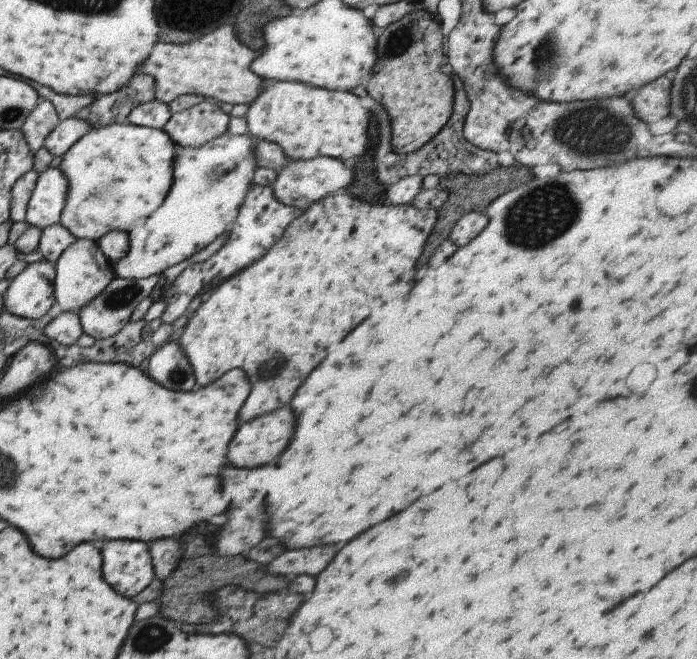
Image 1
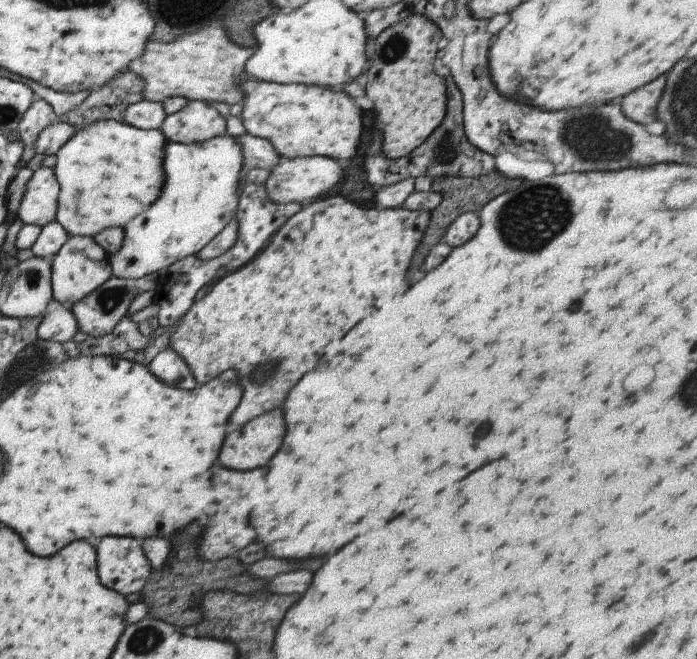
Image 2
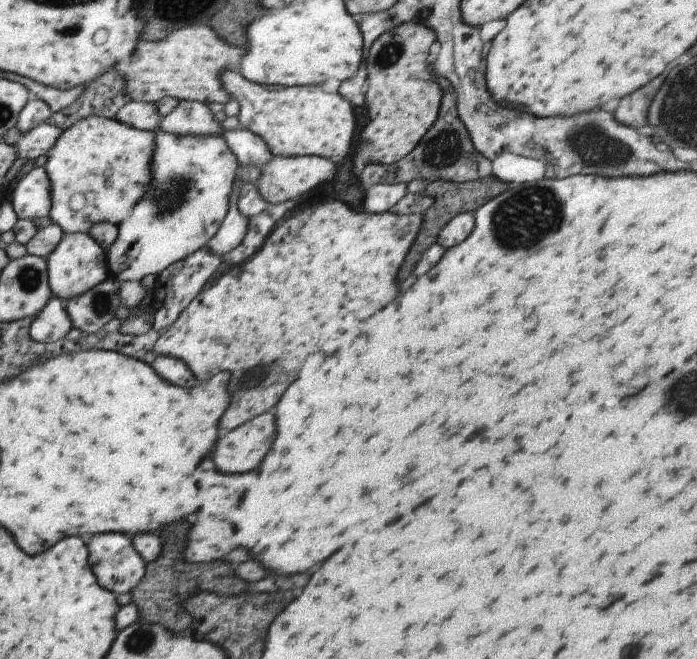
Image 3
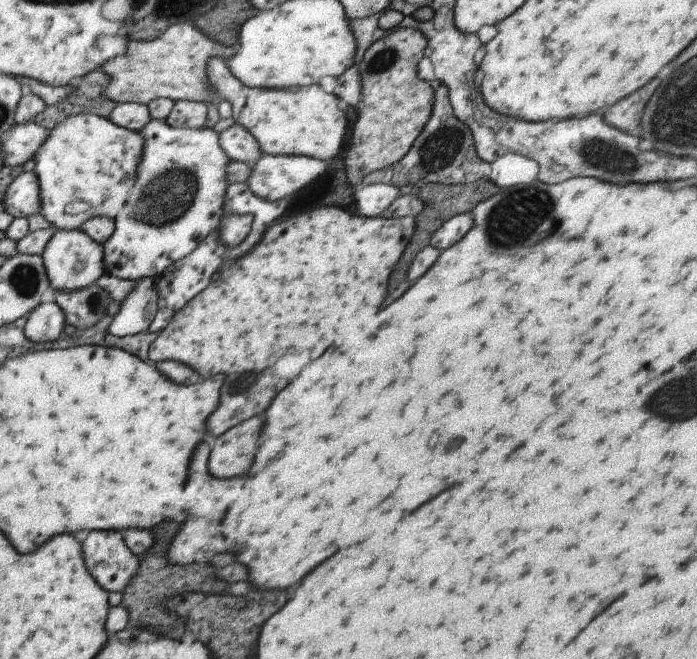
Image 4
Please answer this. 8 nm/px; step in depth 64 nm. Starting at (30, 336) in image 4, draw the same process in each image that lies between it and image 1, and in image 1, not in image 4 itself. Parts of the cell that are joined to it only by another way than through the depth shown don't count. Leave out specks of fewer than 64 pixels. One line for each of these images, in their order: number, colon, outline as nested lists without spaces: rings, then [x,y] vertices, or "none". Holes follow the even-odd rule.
1: [[[53,310],[53,318],[43,328],[43,336],[61,344],[61,346],[75,346],[75,342],[81,334],[83,332],[81,332],[79,318],[77,318],[75,312]]]
2: [[[53,302],[41,318],[43,320],[41,320],[37,332],[39,332],[39,338],[47,340],[47,342],[59,342],[59,344],[71,342],[73,334],[79,330],[73,310],[69,306],[57,304],[57,302]]]
3: [[[51,298],[31,320],[29,338],[37,344],[55,344],[57,340],[65,340],[65,336],[73,330],[65,306],[61,300]]]

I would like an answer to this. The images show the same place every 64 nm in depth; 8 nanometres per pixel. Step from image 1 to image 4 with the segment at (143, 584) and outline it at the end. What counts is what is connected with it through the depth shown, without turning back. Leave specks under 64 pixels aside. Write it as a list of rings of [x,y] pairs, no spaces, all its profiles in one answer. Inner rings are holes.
[[[89,532],[81,542],[83,566],[93,582],[109,592],[123,592],[137,572],[139,560],[125,546],[121,532]]]

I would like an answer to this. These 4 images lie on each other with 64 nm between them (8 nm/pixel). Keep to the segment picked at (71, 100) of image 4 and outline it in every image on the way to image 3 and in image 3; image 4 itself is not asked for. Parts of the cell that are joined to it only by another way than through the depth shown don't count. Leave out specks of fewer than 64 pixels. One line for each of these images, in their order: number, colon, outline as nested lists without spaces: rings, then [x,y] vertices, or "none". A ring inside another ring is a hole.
3: [[[109,70],[103,76],[87,82],[83,88],[83,94],[73,104],[69,104],[67,108],[63,108],[59,112],[51,112],[51,116],[45,120],[45,124],[63,130],[63,128],[75,124],[79,118],[87,118],[87,116],[115,120],[117,110],[121,106],[125,106],[127,102],[131,102],[131,100],[125,94],[123,76],[115,70]]]

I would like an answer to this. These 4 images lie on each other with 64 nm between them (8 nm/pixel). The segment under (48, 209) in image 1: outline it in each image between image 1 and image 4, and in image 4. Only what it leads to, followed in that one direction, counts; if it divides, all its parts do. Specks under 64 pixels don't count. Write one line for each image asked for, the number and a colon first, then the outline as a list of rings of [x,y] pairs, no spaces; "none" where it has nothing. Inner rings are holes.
2: [[[39,168],[27,182],[25,196],[17,210],[17,218],[23,224],[45,226],[55,222],[57,204],[59,204],[59,180],[55,178],[53,168]]]
3: [[[33,168],[29,174],[25,174],[15,190],[11,192],[11,208],[17,220],[37,220],[37,218],[49,218],[49,184],[47,174],[43,168]]]
4: [[[25,172],[11,180],[3,194],[3,208],[11,218],[27,218],[31,214],[39,214],[39,184],[35,172]]]

